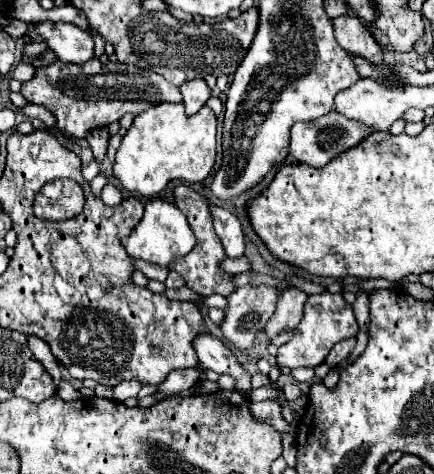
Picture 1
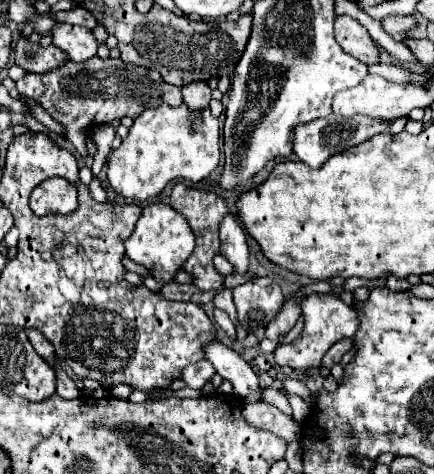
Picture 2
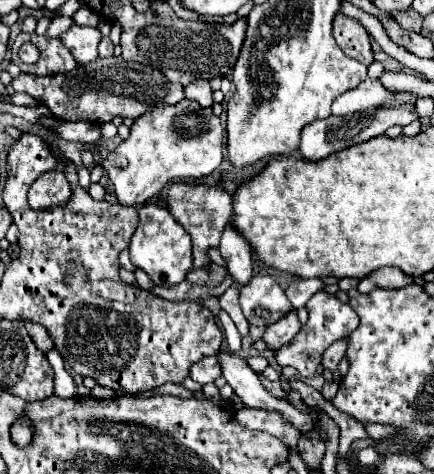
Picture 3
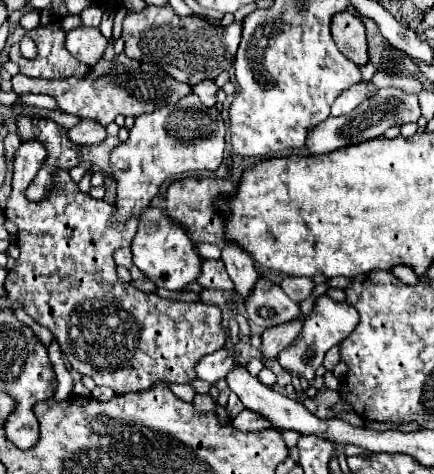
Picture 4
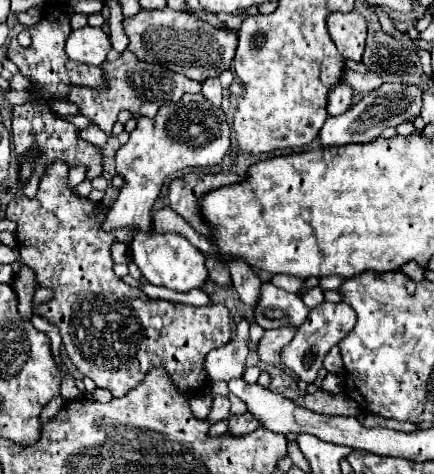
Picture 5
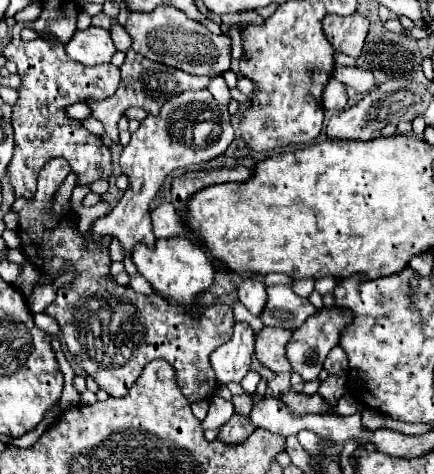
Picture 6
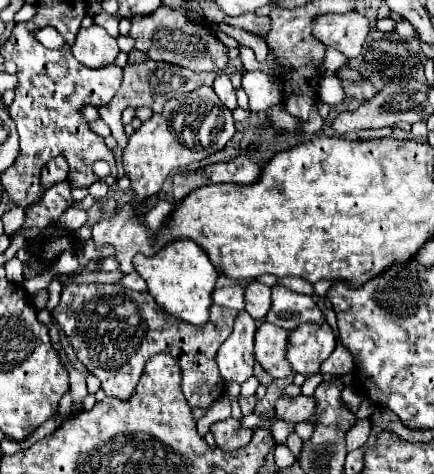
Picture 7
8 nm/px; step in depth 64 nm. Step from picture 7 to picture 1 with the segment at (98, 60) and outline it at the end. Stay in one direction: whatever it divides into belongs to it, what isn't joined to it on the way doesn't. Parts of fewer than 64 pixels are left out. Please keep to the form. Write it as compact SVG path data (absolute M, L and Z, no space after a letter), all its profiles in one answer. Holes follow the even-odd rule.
M54 22L36 24L36 32L48 42L60 60L84 64L94 58L94 42L86 30L80 30L74 24L60 24L60 30Z

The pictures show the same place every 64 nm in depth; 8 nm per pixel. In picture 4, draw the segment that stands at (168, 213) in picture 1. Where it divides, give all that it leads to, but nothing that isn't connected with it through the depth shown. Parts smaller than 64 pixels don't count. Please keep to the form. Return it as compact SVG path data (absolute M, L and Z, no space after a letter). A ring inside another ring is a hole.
M148 208L148 212L144 212L144 216L140 218L138 232L132 240L132 254L134 264L146 274L148 280L152 280L160 288L182 290L188 284L196 282L196 278L200 276L202 258L194 250L192 240L184 234L182 228L170 224L166 214L158 208Z

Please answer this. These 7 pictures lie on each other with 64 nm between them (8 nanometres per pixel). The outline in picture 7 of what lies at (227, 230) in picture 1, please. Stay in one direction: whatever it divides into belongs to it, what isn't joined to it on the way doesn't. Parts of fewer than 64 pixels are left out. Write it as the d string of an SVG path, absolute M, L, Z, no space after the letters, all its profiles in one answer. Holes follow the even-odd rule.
M250 282L246 286L246 312L256 320L262 322L266 318L266 312L272 306L272 292L268 286L260 282Z

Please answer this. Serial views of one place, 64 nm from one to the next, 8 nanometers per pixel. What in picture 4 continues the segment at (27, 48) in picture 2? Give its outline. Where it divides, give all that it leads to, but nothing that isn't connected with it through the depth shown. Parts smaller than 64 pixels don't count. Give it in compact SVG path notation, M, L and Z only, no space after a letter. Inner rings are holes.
M50 22L46 26L36 26L34 30L24 30L22 26L18 26L14 32L12 32L12 48L10 48L10 60L16 62L20 66L20 72L22 74L28 74L30 78L46 78L46 80L64 80L64 78L70 78L70 76L76 76L76 78L82 78L82 76L88 76L90 72L90 66L82 64L80 60L76 60L74 56L70 56L70 52L66 50L64 46L64 38L66 38L66 32L62 30L60 22ZM22 36L30 36L38 48L38 54L34 60L28 60L20 54L20 48L18 48L18 42Z

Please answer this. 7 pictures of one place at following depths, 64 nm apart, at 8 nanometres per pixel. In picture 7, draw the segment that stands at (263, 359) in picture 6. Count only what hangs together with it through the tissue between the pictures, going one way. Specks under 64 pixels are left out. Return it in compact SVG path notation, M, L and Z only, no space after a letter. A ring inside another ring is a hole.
M262 322L258 326L254 358L272 378L288 378L294 374L292 366L286 360L286 344L288 332L284 332L282 328L270 322Z

